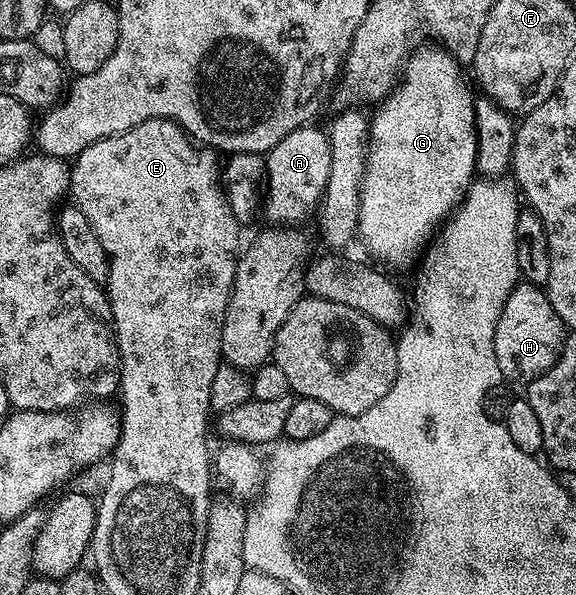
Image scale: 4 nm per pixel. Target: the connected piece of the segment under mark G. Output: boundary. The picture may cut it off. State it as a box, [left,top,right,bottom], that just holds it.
[358,51,477,252]

